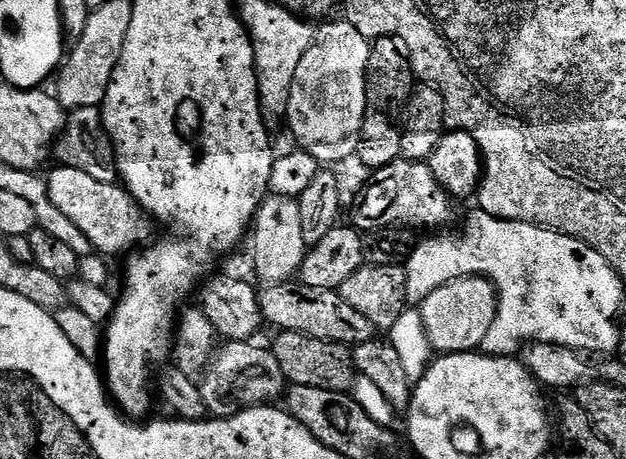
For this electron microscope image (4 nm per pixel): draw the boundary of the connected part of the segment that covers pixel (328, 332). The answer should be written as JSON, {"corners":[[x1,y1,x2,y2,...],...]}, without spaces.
{"corners":[[291,280,278,286,267,285,260,294,262,316,267,323,275,322,279,331,291,330,312,336,316,340,339,342,342,346,361,348,375,341,376,327,372,320,364,320,336,290,308,288]]}

